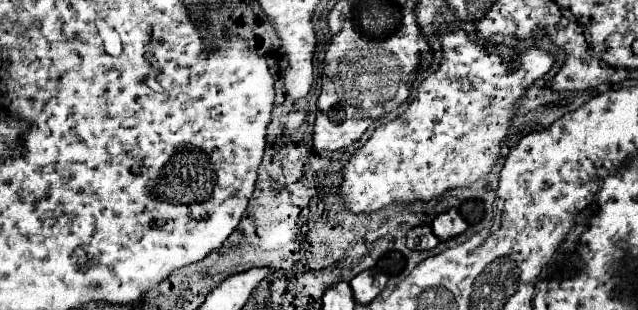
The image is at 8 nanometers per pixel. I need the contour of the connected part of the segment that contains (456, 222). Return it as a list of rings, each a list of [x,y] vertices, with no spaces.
[[[449,209],[445,213],[439,213],[433,223],[431,223],[431,229],[433,233],[441,239],[441,241],[447,241],[451,237],[457,237],[461,235],[465,229],[467,229],[467,223],[463,221],[463,217],[459,215],[457,209]]]

